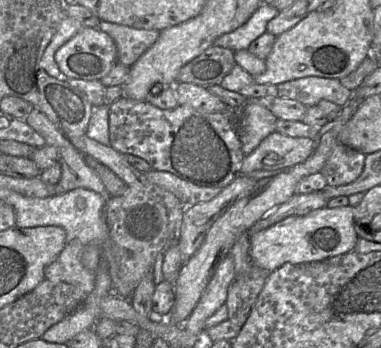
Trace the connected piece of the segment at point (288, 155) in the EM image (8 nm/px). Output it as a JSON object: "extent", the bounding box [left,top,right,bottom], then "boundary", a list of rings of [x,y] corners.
{"extent":[240,131,314,176],"boundary":[[[274,131],[252,153],[244,157],[240,175],[248,176],[252,172],[261,170],[288,170],[298,164],[304,163],[313,153],[314,147],[314,139],[307,137],[289,137]]]}

